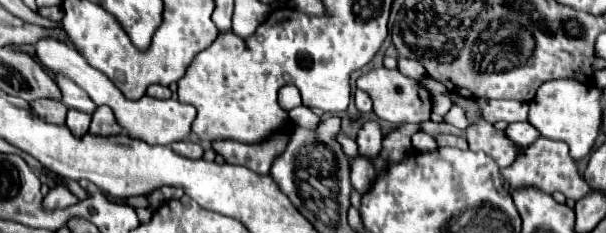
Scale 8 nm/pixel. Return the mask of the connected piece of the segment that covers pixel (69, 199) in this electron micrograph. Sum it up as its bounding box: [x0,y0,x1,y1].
[43,187,79,209]

